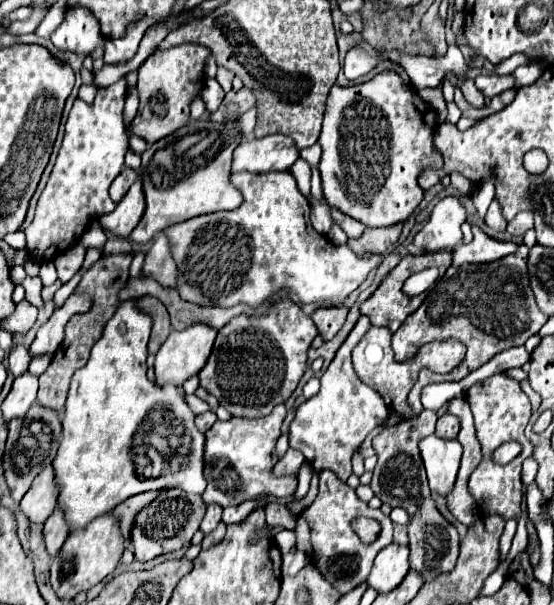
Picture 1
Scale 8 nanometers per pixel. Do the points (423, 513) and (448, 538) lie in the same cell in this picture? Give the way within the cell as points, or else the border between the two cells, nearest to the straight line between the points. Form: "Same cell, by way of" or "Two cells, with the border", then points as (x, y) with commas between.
Same cell, by way of (440, 522)

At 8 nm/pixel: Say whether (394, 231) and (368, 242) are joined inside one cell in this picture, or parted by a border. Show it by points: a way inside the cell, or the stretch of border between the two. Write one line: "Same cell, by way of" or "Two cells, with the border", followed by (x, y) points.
Same cell, by way of (381, 237)

